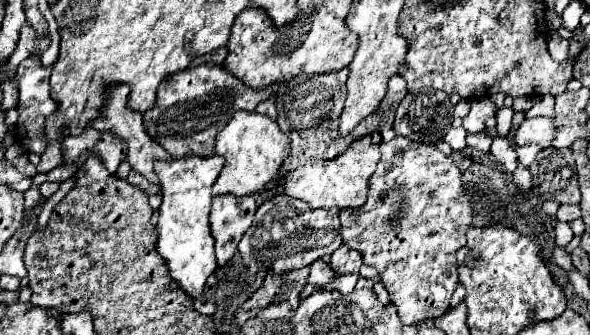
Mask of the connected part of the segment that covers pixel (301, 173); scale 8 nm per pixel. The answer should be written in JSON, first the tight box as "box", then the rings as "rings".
{"box":[284,136,380,210],"rings":[[[362,136],[362,138],[356,138],[346,152],[338,154],[332,160],[308,162],[296,168],[294,172],[288,172],[284,176],[284,190],[292,198],[300,198],[308,202],[310,208],[322,208],[322,210],[332,210],[334,206],[358,208],[366,202],[368,178],[372,176],[378,160],[380,160],[378,144],[374,144],[370,136]]]}

